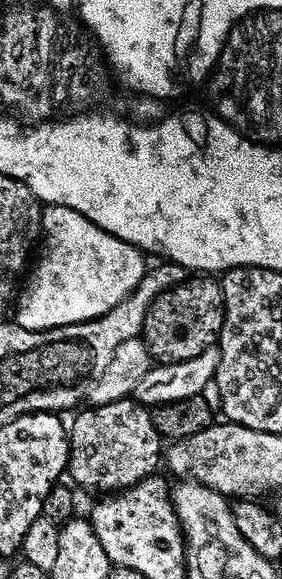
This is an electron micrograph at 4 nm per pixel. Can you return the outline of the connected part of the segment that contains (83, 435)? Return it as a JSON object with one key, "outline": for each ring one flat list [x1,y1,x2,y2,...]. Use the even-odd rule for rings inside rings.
{"outline":[[124,399,86,408,80,408,74,414,76,417,69,421,69,477,87,489,96,489,99,495,114,495,122,490,132,489,138,481,143,481,156,472,154,469,161,465,161,438,157,427,153,427,151,409,148,406,134,399]]}

